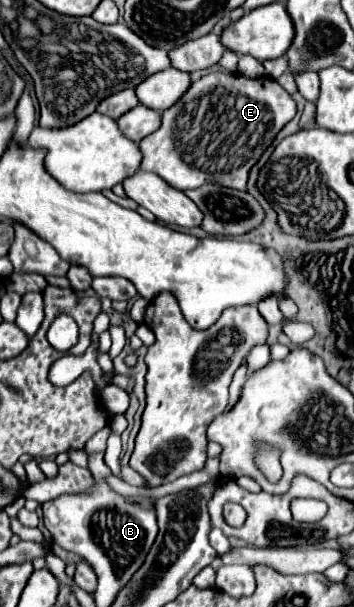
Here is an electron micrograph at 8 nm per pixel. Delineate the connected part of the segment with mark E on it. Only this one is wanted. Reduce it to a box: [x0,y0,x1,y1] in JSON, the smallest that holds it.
[140,72,294,190]

